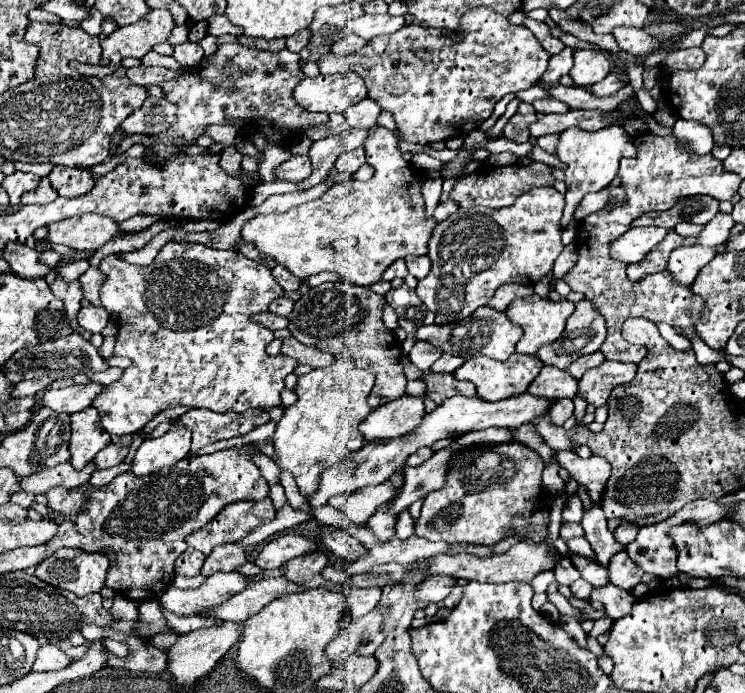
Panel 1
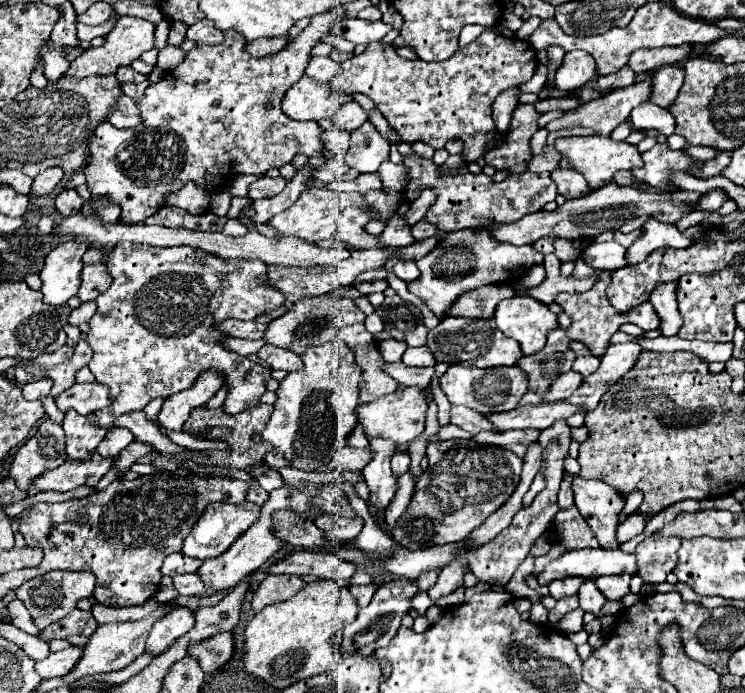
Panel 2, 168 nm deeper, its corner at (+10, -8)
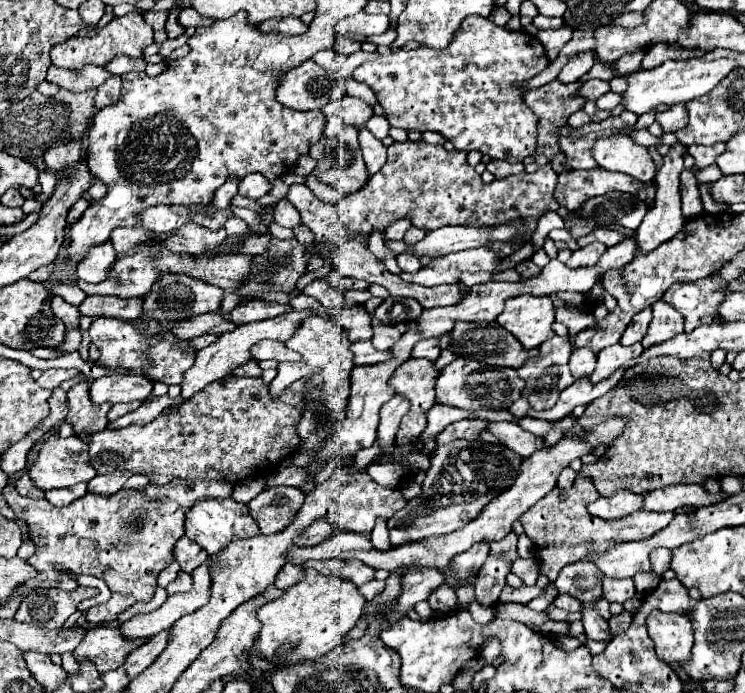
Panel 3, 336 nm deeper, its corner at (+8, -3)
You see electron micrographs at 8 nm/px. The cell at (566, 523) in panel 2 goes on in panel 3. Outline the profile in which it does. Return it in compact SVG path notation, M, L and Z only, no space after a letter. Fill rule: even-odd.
M578 473L576 481L570 489L554 487L554 491L550 491L550 495L546 495L542 501L538 501L534 507L530 507L530 511L526 511L520 517L520 523L524 525L524 533L534 543L534 555L538 557L540 573L546 575L552 583L556 581L558 571L564 565L576 563L590 553L602 555L608 549L612 549L614 545L620 545L626 541L642 541L646 537L654 535L656 531L664 529L676 515L676 513L658 515L658 513L638 511L626 519L602 521L600 517L594 517L586 511L586 505L596 499L598 499L598 495L596 495L596 487L594 487L592 479ZM590 489L594 489L594 493Z

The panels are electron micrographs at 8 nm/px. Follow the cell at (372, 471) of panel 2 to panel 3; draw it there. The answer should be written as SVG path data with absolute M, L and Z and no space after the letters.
M394 395L388 403L382 405L380 425L378 425L380 449L392 449L394 447L394 437L396 437L400 419L408 413L408 409L410 409L410 401L402 395Z

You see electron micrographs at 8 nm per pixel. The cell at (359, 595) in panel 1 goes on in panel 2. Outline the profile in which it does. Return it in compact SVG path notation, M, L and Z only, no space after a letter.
M374 584L368 586L350 586L350 594L356 598L358 608L366 608L368 600L372 600L372 592L376 592Z

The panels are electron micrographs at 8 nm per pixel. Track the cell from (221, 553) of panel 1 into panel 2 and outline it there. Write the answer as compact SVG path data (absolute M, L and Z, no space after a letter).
M198 572L192 574L176 574L172 578L174 588L180 596L202 596L208 592L208 586L204 582L200 582Z

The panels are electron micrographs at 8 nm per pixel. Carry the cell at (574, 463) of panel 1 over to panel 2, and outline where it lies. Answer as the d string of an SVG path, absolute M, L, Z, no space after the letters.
M580 476L572 478L572 490L576 506L594 536L598 538L600 548L618 548L616 526L618 514L624 508L624 498L612 486L600 480L584 480Z

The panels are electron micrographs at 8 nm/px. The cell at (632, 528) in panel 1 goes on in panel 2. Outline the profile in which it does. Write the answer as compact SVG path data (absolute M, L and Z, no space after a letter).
M630 514L620 526L618 526L618 532L616 532L616 538L620 544L636 538L638 534L642 534L644 530L644 516L636 516L636 514Z

